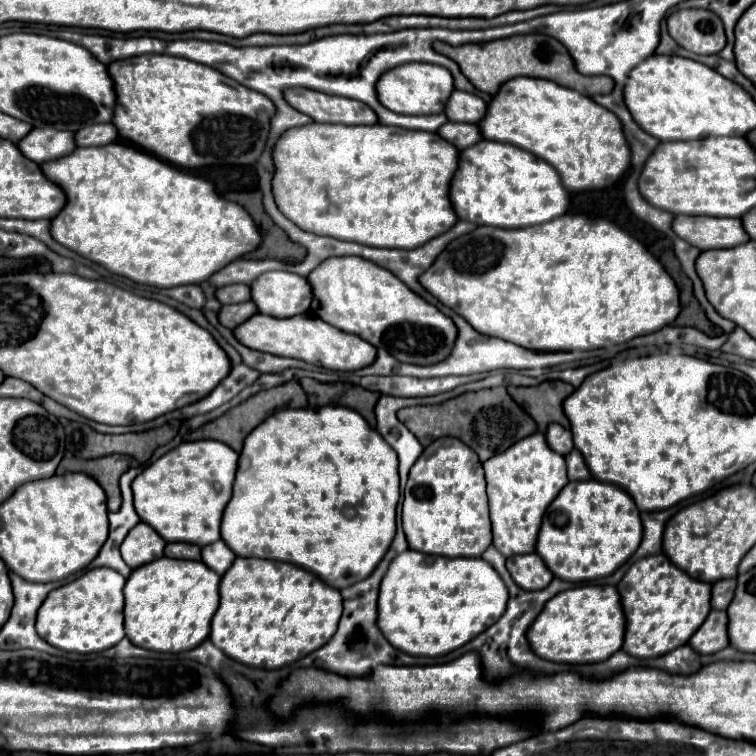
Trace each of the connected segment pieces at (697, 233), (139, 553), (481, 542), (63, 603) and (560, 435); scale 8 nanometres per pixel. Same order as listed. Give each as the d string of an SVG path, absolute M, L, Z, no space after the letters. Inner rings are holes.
M685 216L673 218L673 232L699 250L733 248L749 240L739 218L711 218L711 216Z
M139 522L123 540L121 556L131 568L137 568L141 564L161 558L165 544L167 542L161 540L161 536L153 528L149 528L149 524Z
M439 438L429 444L423 454L417 458L409 472L409 480L405 486L403 500L403 530L411 550L435 554L435 556L481 556L485 548L491 544L491 522L485 494L485 478L479 456L461 440L455 438Z
M111 568L87 570L81 578L49 592L37 614L39 636L55 648L79 654L101 652L125 638L123 630L125 578Z
M549 424L547 432L545 432L545 440L547 440L549 448L555 450L557 454L561 454L561 456L565 456L573 450L571 432L565 430L561 424Z

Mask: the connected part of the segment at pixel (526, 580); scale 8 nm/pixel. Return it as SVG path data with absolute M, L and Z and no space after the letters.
M535 552L507 558L507 570L523 590L543 590L553 580L553 574Z

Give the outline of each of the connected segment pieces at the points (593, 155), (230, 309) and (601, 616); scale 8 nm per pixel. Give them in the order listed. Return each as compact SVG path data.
M519 76L501 84L489 102L485 118L477 122L485 140L509 142L551 164L569 192L599 190L617 182L629 168L629 148L621 136L621 122L591 98L551 80Z
M241 302L241 304L229 304L223 306L219 310L219 322L227 328L237 328L241 322L245 322L247 318L251 318L253 314L257 314L255 306L251 302Z
M585 584L569 588L545 604L535 624L531 624L527 636L533 652L545 660L565 664L589 664L605 660L623 646L625 614L621 596L615 586Z

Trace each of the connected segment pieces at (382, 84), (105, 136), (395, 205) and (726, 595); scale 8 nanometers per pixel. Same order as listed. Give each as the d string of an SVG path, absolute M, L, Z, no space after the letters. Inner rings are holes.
M411 62L397 66L393 70L387 70L377 80L377 98L379 102L397 114L439 114L443 112L445 100L453 92L453 78L447 68L423 64L423 62Z
M93 124L75 132L77 146L101 146L113 142L115 138L117 138L117 130L113 124Z
M311 122L285 130L273 146L273 198L283 216L305 232L365 246L417 248L457 222L449 202L449 180L457 170L457 160L459 150L437 134L381 124L343 126Z
M727 578L727 580L719 580L713 584L713 594L711 594L711 606L715 610L725 610L735 594L735 586L737 580L735 578Z

